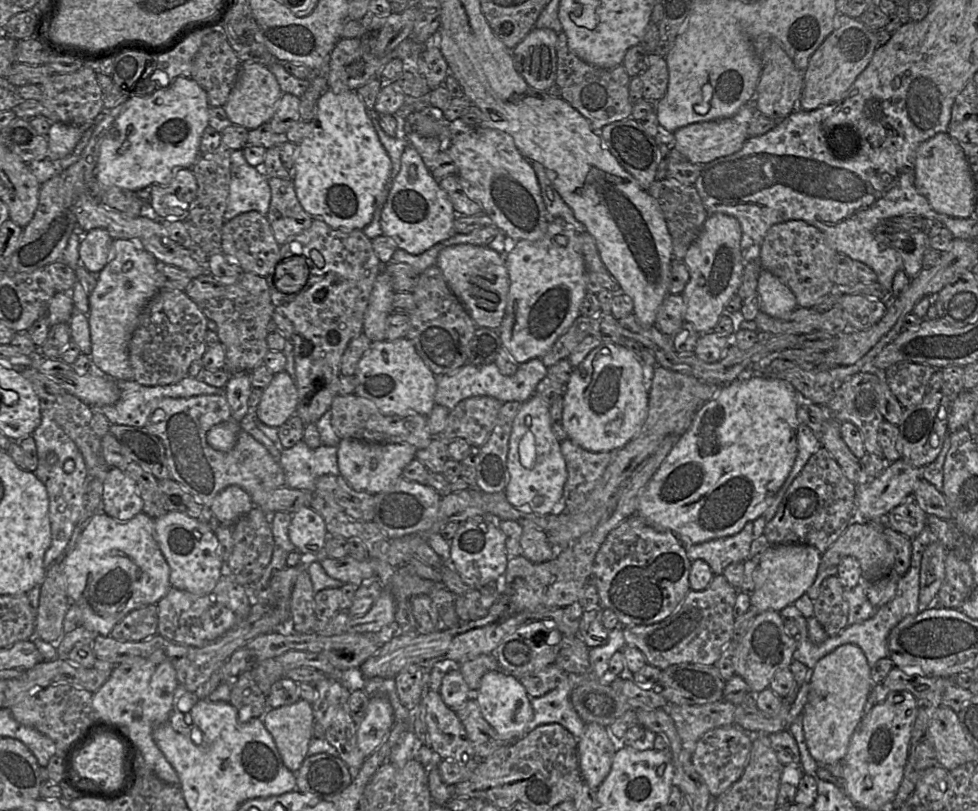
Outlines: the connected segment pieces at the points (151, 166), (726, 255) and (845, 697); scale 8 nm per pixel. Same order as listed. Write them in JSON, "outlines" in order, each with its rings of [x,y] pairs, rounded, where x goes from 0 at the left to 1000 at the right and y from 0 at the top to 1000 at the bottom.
{"outlines":[[[[182,95],[172,109],[161,109],[150,116],[134,117],[128,127],[128,134],[118,147],[115,155],[104,173],[98,205],[99,227],[104,232],[122,231],[133,236],[142,236],[153,232],[154,228],[172,228],[183,208],[196,207],[203,191],[204,171],[209,159],[214,154],[214,128],[211,113],[196,97]]],[[[740,263],[724,265],[719,280],[702,308],[698,323],[703,330],[704,345],[697,360],[700,372],[700,396],[714,411],[729,408],[740,379],[754,361],[761,335],[763,314],[757,305],[759,291],[756,273]]],[[[874,794],[860,795],[835,816],[829,830],[820,891],[824,919],[836,946],[837,942],[861,940],[894,845],[884,806]]]]}

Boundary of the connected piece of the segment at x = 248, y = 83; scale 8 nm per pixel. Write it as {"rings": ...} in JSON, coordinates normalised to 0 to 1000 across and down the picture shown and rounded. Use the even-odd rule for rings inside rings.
{"rings":[[[246,78],[241,101],[228,133],[239,154],[261,159],[278,147],[288,115],[274,83],[265,78]]]}

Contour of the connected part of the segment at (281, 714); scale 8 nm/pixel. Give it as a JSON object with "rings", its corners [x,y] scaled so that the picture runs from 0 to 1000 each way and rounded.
{"rings":[[[307,862],[298,869],[274,874],[268,888],[280,911],[289,942],[303,953],[315,933],[320,910],[322,885],[318,868]]]}

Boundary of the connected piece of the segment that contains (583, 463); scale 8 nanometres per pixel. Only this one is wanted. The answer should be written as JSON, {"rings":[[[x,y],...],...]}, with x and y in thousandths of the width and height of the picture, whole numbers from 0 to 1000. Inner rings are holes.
{"rings":[[[583,541],[574,545],[581,589],[577,599],[576,633],[587,633],[607,603],[624,572],[628,559],[606,559]]]}

